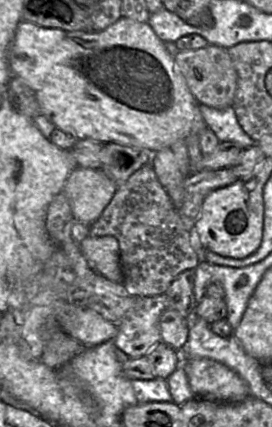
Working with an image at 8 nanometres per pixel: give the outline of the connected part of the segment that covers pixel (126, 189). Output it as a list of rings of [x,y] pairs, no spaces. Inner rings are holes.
[[[151,164],[141,167],[118,187],[100,217],[89,226],[89,233],[117,239],[123,284],[135,296],[163,295],[178,275],[194,269],[200,262],[192,246],[192,233],[181,223],[181,217]]]

